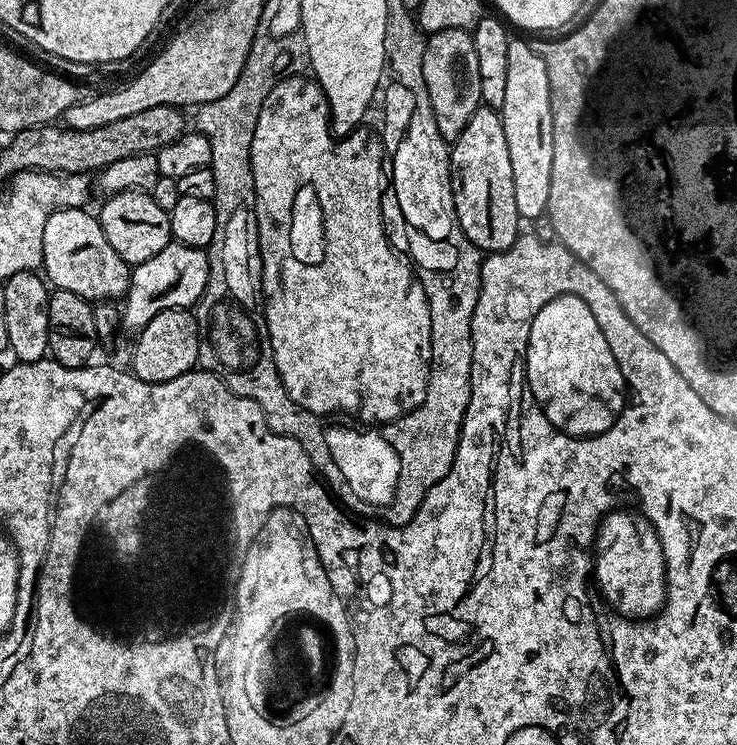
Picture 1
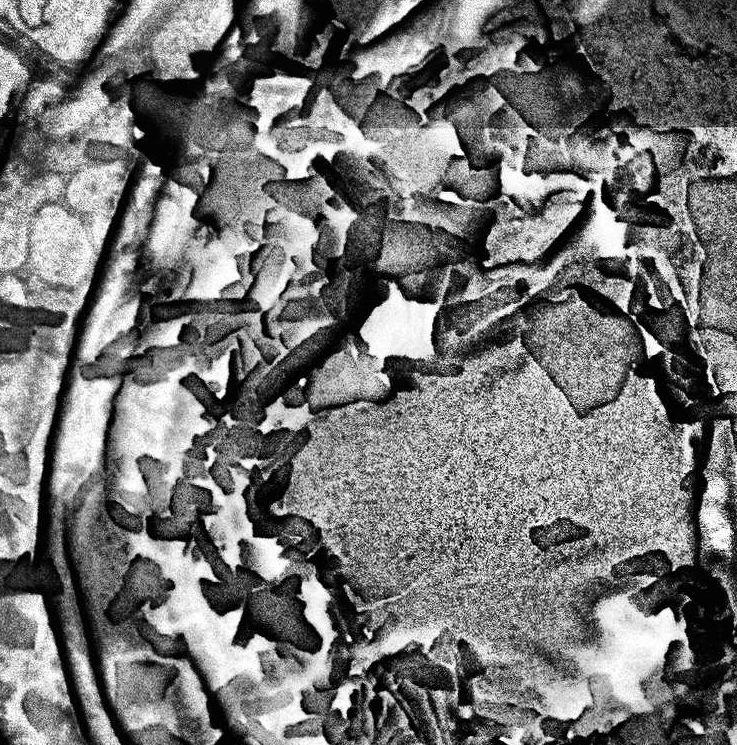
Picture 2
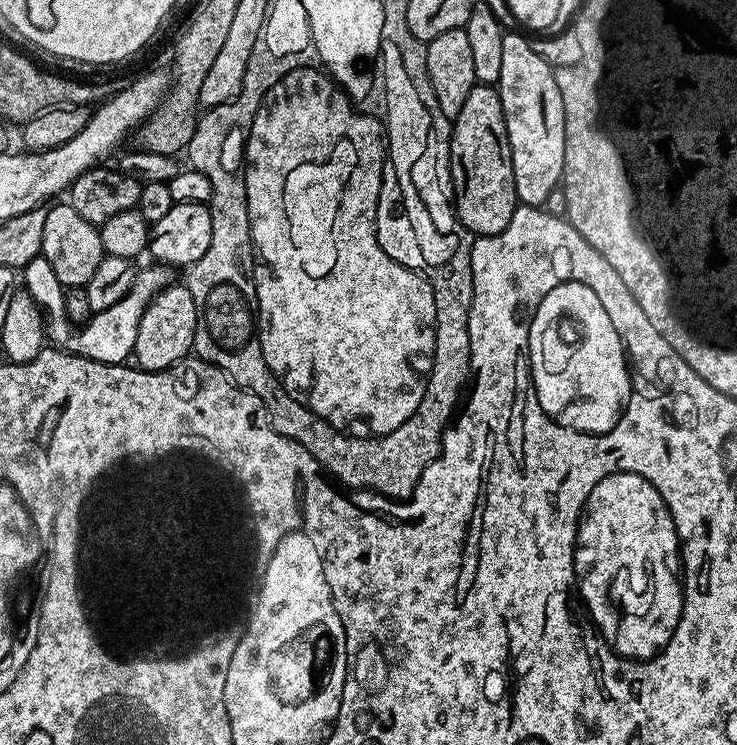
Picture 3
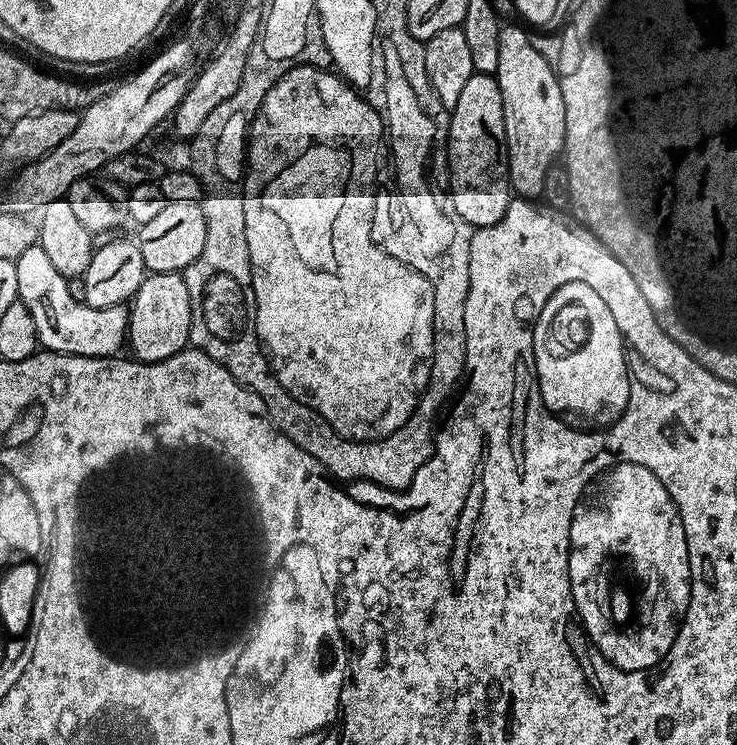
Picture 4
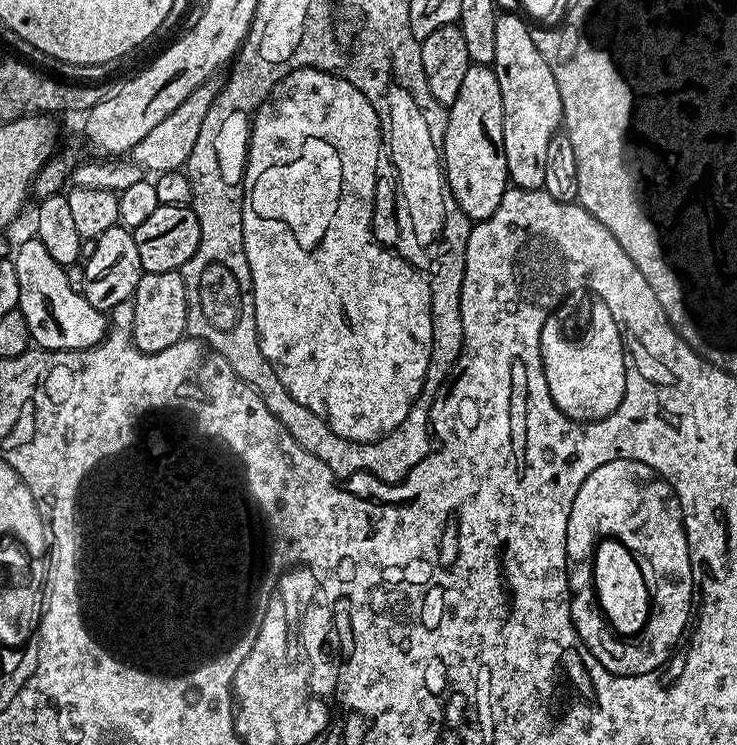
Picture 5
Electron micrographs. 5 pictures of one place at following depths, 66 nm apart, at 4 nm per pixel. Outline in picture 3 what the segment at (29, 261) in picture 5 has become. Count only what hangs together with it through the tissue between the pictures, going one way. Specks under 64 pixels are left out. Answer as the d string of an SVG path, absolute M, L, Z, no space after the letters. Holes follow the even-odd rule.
M43 254L35 256L32 261L24 265L22 269L22 284L27 294L37 304L38 310L41 312L41 318L44 320L44 335L55 347L72 353L73 356L85 356L88 360L94 362L102 362L103 364L123 364L132 356L132 347L138 338L138 322L142 318L142 314L146 310L146 306L153 297L157 296L163 288L167 288L169 284L177 279L177 269L171 264L161 264L159 262L149 263L149 268L144 268L135 273L133 284L128 292L118 302L114 302L109 309L92 314L87 320L79 325L80 333L72 332L74 320L67 314L67 306L64 304L65 287L58 282L58 278L54 274L54 270L50 270L50 262L46 262Z

